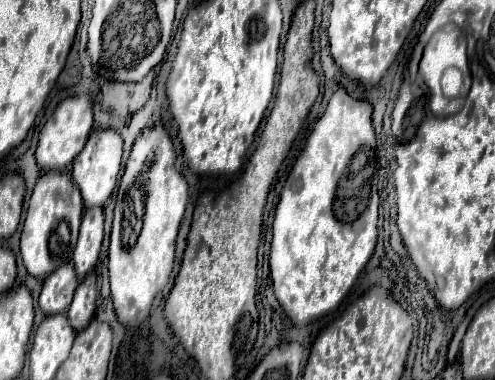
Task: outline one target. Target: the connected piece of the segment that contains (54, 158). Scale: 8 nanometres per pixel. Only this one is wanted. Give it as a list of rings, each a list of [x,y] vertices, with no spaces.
[[[74,95],[64,99],[54,115],[54,121],[46,121],[46,125],[40,131],[38,137],[38,147],[36,147],[36,161],[42,171],[50,169],[64,169],[74,161],[74,157],[82,151],[90,131],[92,131],[92,101],[88,95]]]

